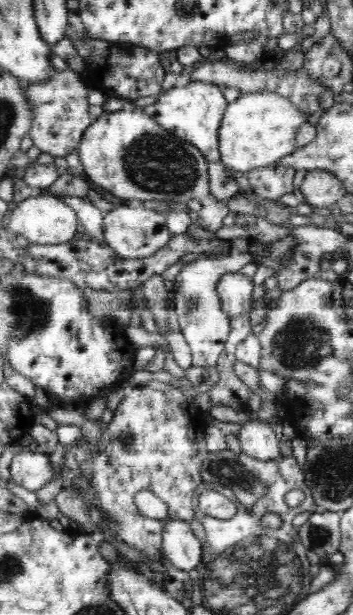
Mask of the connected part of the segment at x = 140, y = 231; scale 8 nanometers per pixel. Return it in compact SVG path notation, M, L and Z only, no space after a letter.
M127 203L119 204L119 207L105 213L102 229L106 245L111 246L120 257L128 259L156 254L173 236L168 229L166 216L156 213L148 204L140 208L128 206Z

